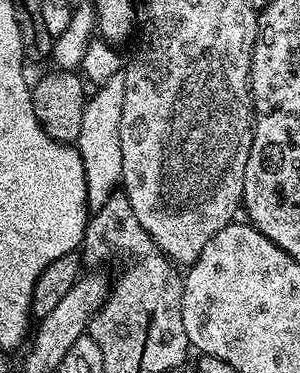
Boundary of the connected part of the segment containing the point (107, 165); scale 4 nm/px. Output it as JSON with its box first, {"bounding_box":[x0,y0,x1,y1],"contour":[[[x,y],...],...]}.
{"bounding_box":[75,72,125,210],"contour":[[[119,72],[107,82],[103,82],[96,90],[97,94],[90,96],[85,103],[83,111],[83,127],[79,131],[75,147],[81,153],[83,159],[83,171],[87,179],[87,203],[90,210],[103,207],[111,199],[111,195],[118,192],[121,184],[121,172],[123,171],[123,151],[119,147],[119,115],[123,115],[123,91],[125,90],[124,72]]]}

